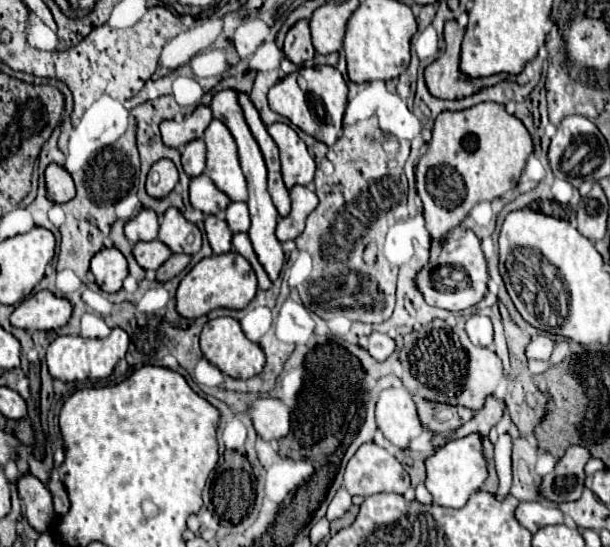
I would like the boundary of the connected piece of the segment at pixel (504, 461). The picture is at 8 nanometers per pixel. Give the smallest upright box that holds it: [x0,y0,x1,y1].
[495,432,513,498]

